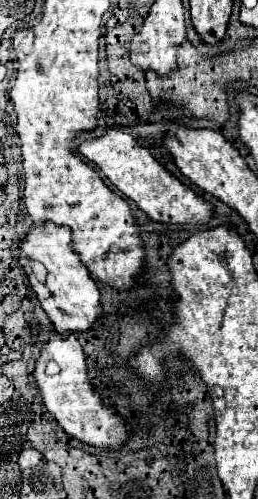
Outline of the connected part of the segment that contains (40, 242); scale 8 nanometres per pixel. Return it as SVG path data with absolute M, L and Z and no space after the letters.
M53 223L37 225L21 243L19 253L19 263L25 269L31 287L37 293L41 307L47 311L55 331L65 337L71 333L91 331L95 321L103 315L99 303L99 287L89 277L87 269L79 265L79 257L71 249L71 229L57 227Z

